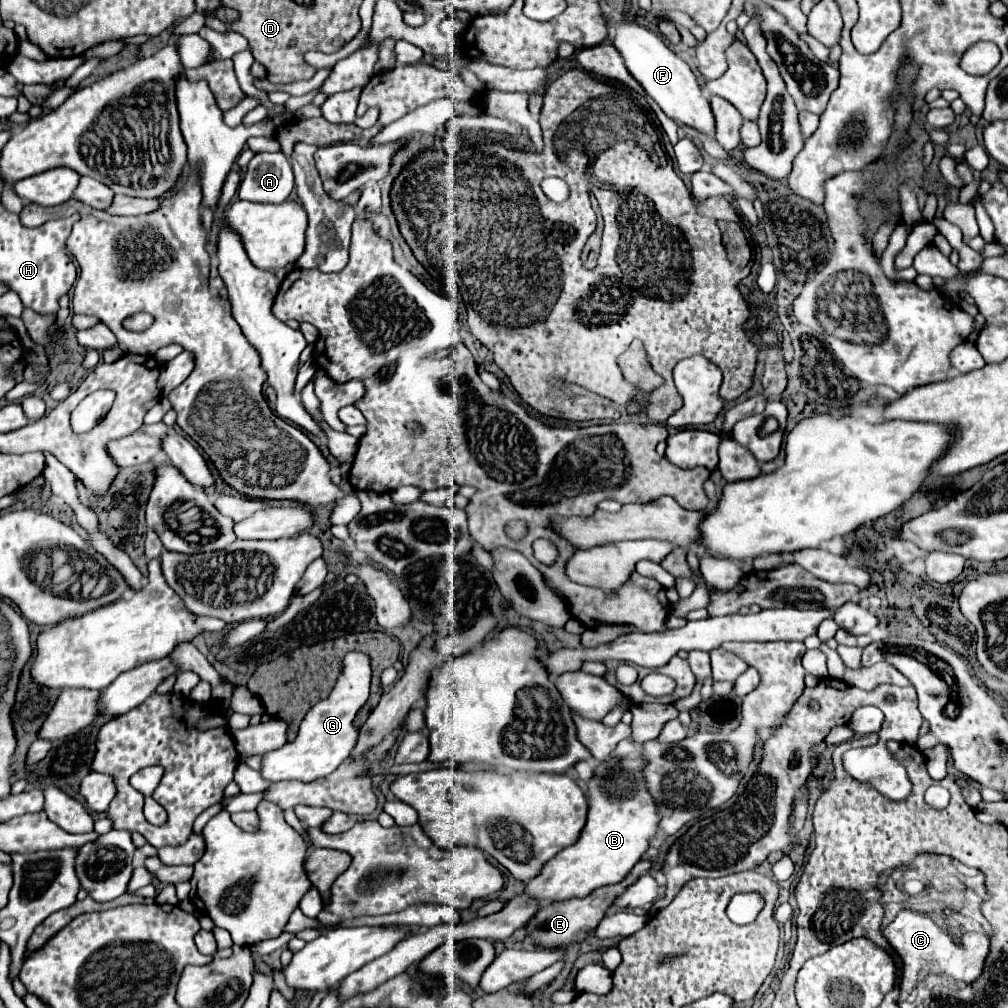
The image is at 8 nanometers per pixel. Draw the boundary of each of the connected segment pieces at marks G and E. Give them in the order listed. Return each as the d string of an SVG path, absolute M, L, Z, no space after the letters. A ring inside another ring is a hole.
M351 651L341 661L343 671L329 693L327 699L313 705L307 717L301 721L299 735L295 741L287 743L285 747L271 751L263 757L263 771L261 775L269 781L285 781L285 779L299 779L299 781L315 781L329 773L333 773L353 751L357 745L359 727L353 725L357 711L369 699L371 687L371 659L365 653Z
M641 859L637 863L637 867L633 867L633 871L629 871L629 875L613 885L613 887L599 887L597 891L589 893L587 897L581 897L581 899L565 899L561 903L549 903L545 907L539 909L539 913L527 923L527 931L529 935L533 937L533 941L539 945L539 947L545 947L545 949L557 949L557 947L565 947L565 945L571 945L571 943L577 943L577 941L583 941L599 923L601 919L605 917L605 911L613 905L613 899L617 899L617 895L621 891L625 891L625 887L629 887L633 881L637 881L643 873L647 873L651 867L653 867L653 859Z

